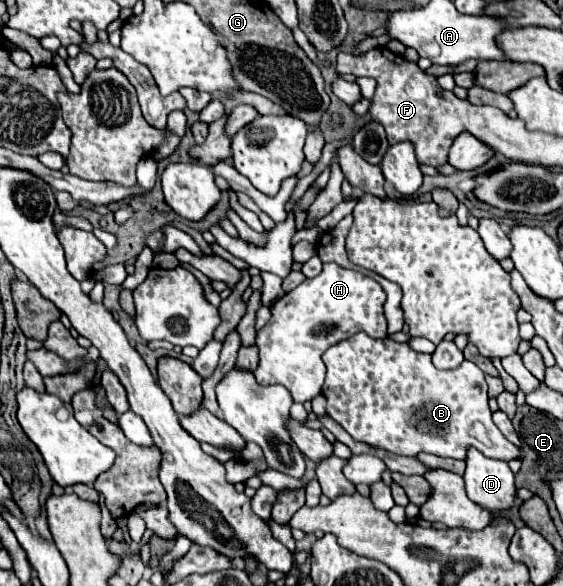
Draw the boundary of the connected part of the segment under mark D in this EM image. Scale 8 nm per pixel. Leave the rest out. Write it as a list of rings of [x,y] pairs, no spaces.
[[[470,447],[466,453],[464,485],[468,497],[494,515],[504,513],[508,507],[512,507],[516,487],[514,473],[506,461],[490,459],[478,449]]]

